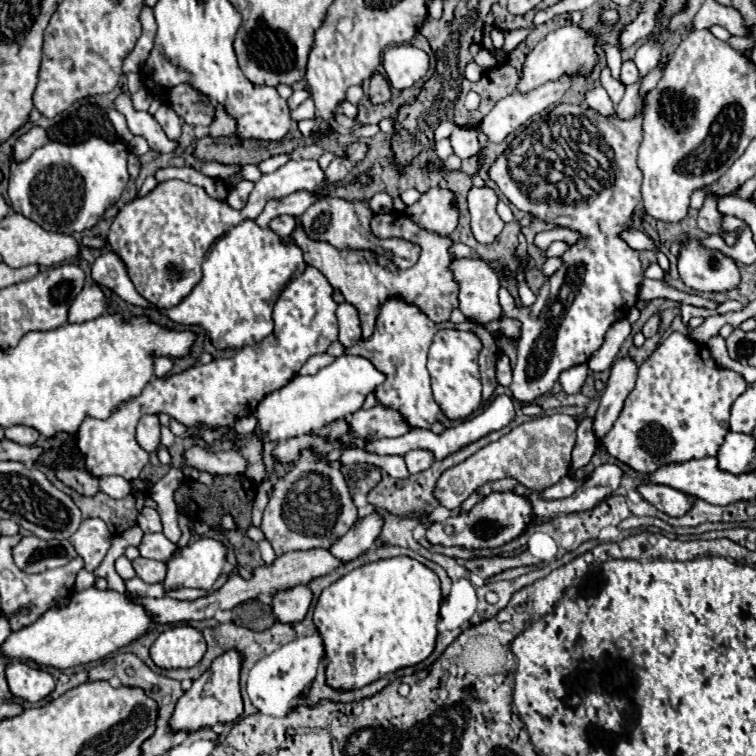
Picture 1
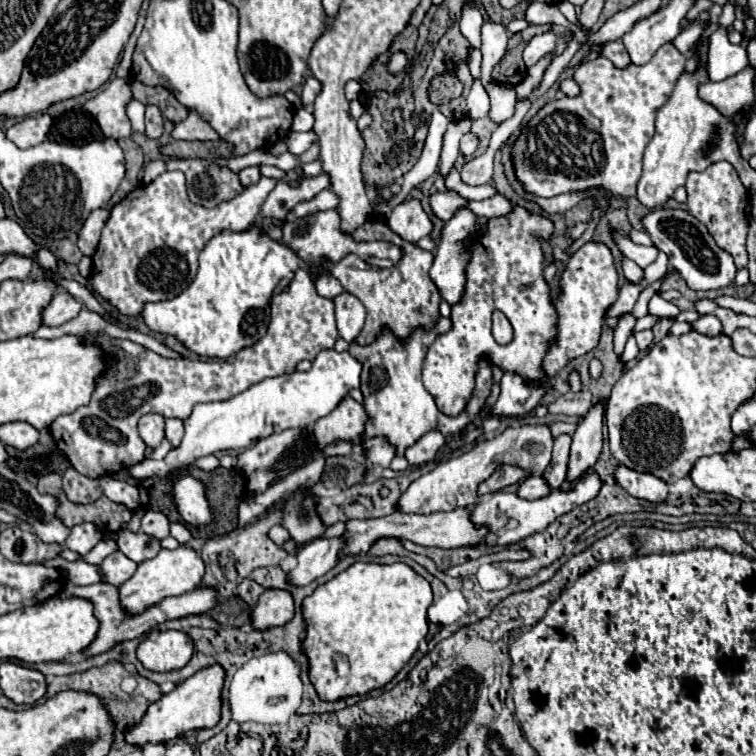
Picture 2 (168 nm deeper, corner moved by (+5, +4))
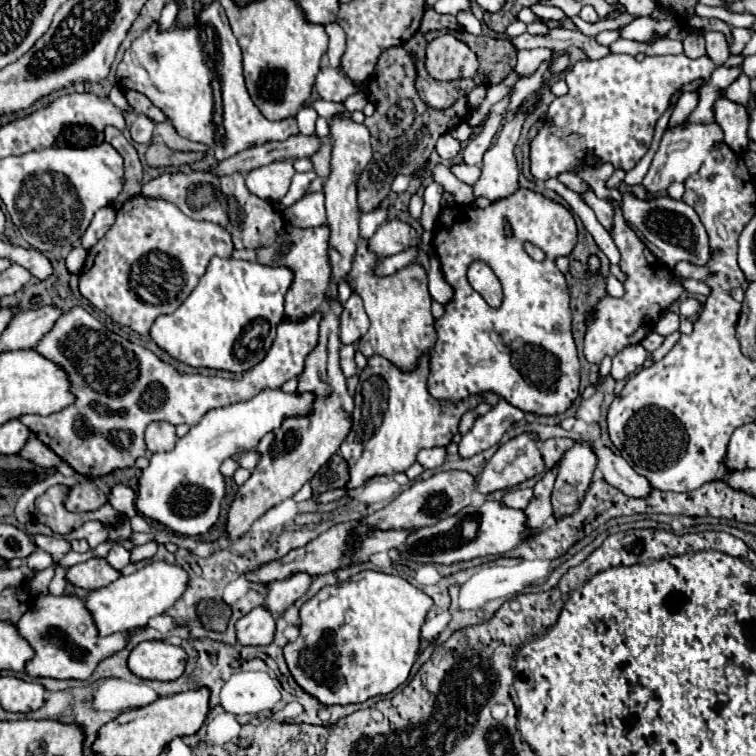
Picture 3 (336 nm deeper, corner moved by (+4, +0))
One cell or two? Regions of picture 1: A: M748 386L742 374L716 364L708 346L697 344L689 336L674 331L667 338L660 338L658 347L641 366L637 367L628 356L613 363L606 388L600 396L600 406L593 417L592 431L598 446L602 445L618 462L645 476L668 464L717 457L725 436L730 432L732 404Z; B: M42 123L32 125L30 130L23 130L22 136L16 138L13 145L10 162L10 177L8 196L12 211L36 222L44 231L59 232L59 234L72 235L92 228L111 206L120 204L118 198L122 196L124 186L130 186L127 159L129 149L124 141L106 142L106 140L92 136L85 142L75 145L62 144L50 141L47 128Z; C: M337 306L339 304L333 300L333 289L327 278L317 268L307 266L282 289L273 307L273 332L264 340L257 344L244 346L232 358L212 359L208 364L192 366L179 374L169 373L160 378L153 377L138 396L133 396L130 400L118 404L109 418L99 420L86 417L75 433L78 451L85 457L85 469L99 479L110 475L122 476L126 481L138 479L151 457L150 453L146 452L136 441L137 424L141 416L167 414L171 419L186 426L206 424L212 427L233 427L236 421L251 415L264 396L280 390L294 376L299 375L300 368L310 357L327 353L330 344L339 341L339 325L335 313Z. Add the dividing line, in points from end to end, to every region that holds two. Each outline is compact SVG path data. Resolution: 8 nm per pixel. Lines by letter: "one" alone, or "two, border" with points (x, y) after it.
A: two, border (638, 367), (633, 387), (623, 401), (623, 406), (611, 428), (601, 440), (601, 444)
B: two, border (49, 140), (25, 159), (17, 160), (12, 158)
C: one

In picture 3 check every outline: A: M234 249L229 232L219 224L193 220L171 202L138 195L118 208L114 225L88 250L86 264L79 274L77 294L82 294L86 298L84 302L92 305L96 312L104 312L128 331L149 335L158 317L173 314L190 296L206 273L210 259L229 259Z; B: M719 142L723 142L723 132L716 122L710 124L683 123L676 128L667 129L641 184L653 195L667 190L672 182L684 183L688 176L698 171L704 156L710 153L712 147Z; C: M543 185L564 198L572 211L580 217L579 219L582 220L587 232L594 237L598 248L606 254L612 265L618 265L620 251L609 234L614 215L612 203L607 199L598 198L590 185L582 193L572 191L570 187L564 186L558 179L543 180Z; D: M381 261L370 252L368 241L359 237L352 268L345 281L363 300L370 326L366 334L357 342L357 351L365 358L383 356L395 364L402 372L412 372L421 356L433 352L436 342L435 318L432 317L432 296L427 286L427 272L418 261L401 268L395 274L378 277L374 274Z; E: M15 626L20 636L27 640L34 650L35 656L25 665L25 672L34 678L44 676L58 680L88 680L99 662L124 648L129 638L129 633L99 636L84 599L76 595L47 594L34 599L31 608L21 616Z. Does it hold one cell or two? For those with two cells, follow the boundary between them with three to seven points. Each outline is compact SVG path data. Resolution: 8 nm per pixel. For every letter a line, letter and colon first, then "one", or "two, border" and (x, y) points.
A: one
B: one
C: two, border (579, 193), (579, 197), (608, 230)
D: one
E: one

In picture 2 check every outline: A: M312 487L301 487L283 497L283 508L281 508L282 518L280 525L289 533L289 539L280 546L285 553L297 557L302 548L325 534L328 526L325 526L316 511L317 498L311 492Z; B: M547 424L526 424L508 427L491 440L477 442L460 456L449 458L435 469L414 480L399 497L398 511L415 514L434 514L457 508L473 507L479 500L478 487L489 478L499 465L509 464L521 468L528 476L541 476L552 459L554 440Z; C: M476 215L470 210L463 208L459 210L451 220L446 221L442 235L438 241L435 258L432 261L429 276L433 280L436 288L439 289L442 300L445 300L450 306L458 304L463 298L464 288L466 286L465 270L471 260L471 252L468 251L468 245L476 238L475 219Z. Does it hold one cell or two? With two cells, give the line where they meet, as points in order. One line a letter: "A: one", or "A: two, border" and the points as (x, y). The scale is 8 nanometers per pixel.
A: one
B: one
C: one

